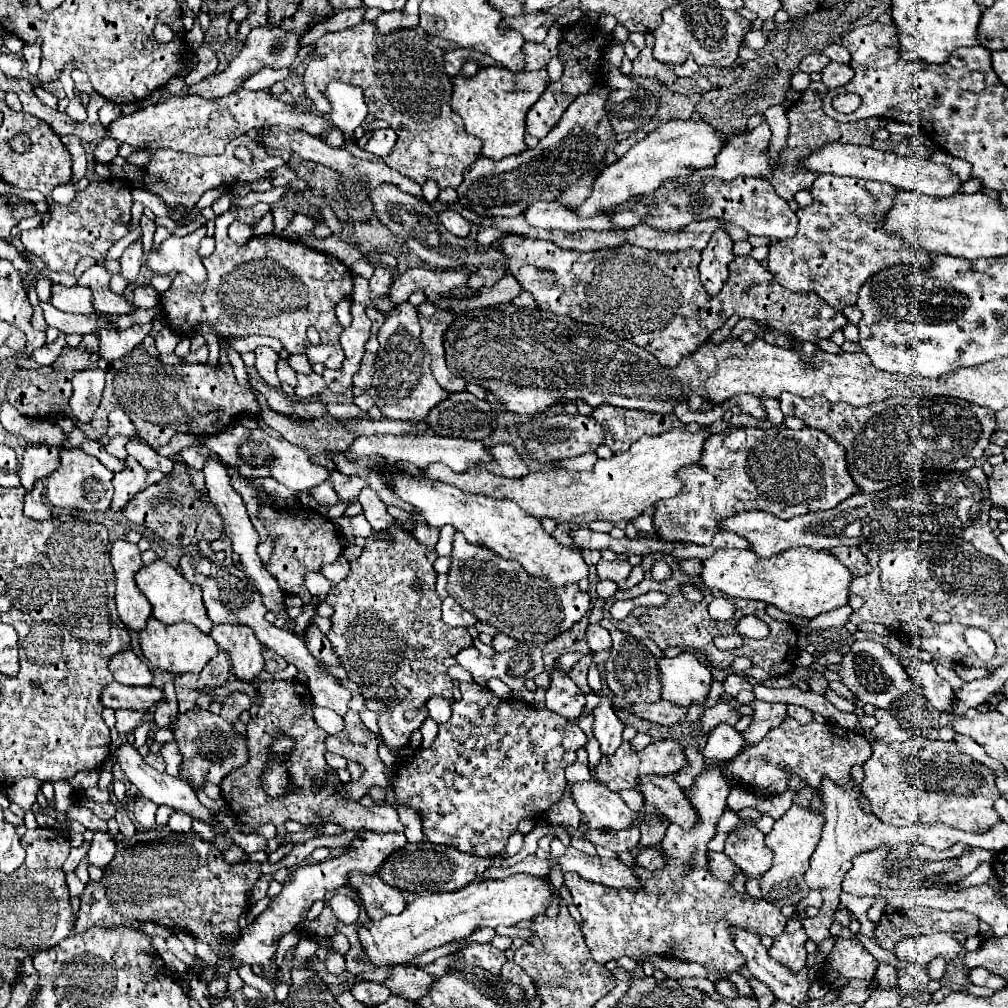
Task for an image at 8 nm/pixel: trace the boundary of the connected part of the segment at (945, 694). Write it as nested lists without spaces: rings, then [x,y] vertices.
[[[908,660],[908,666],[906,666],[906,672],[908,676],[924,690],[926,698],[942,712],[946,714],[948,712],[948,706],[952,706],[952,698],[954,698],[954,690],[952,686],[940,678],[934,670],[934,664],[932,662],[922,662],[922,660]]]

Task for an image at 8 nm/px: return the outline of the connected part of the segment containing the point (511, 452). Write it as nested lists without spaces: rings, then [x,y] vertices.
[[[498,444],[498,446],[492,446],[488,450],[492,454],[492,462],[488,462],[486,466],[508,476],[508,478],[518,478],[518,476],[524,476],[528,474],[528,468],[526,464],[522,462],[522,458],[516,454],[516,450],[510,446],[510,444]]]

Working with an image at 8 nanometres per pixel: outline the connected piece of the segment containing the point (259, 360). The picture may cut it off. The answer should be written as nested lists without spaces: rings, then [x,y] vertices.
[[[260,346],[254,350],[256,354],[256,370],[262,376],[264,382],[268,382],[274,388],[280,388],[280,380],[276,378],[276,360],[278,360],[278,352],[274,352],[268,346]]]

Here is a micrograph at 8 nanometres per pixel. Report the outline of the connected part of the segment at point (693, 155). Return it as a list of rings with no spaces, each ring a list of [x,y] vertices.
[[[670,120],[660,124],[654,132],[650,132],[642,142],[630,148],[620,160],[612,166],[606,166],[592,188],[590,198],[580,206],[578,216],[590,218],[596,216],[602,208],[614,208],[626,202],[632,196],[652,194],[666,178],[684,178],[694,170],[708,168],[716,164],[716,154],[728,144],[728,140],[712,128],[708,122],[694,120]]]

